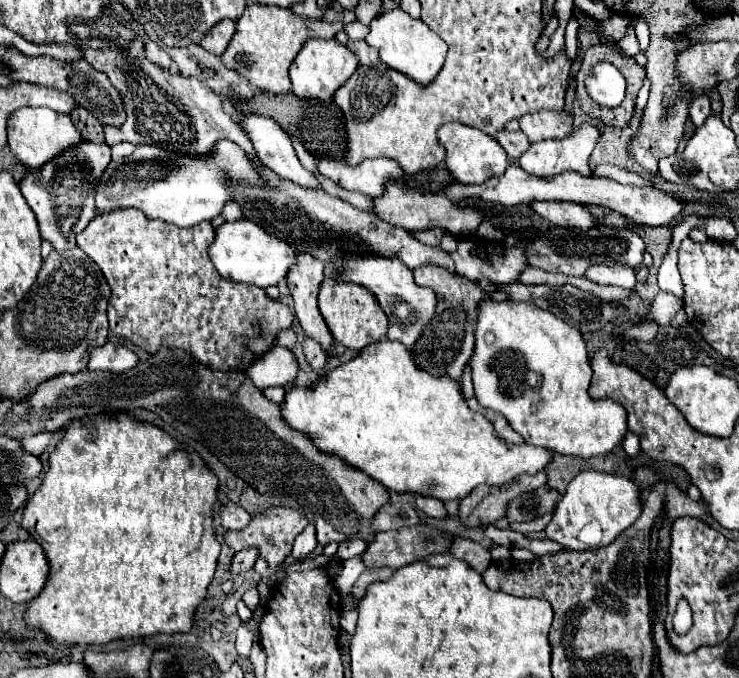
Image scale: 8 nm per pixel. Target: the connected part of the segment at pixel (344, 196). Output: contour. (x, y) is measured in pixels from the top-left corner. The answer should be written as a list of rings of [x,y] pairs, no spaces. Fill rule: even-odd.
[[[323,180],[323,184],[321,186],[331,186],[331,190],[333,190],[333,194],[335,196],[339,196],[341,200],[345,200],[345,202],[349,202],[349,204],[353,204],[355,208],[359,208],[359,210],[363,210],[363,212],[375,212],[373,210],[373,200],[369,200],[367,196],[363,196],[363,194],[353,194],[353,192],[343,192],[343,190],[339,190],[335,184],[331,184],[331,180]]]

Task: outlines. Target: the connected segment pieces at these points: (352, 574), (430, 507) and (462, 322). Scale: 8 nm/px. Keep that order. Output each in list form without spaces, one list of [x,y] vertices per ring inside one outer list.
[[[359,556],[345,560],[341,564],[341,572],[339,572],[337,580],[335,580],[337,582],[337,592],[341,596],[347,596],[351,592],[351,586],[357,582],[357,578],[361,576],[363,570],[365,570],[365,566],[363,566],[363,562],[361,562]]]
[[[415,496],[415,504],[419,510],[423,510],[427,516],[435,516],[435,518],[443,518],[445,516],[445,508],[443,502],[435,500],[435,498],[425,498],[425,496]]]
[[[425,264],[423,268],[415,268],[414,283],[419,286],[431,286],[435,290],[436,298],[439,298],[437,306],[438,315],[433,318],[427,326],[427,330],[422,332],[423,336],[413,348],[413,356],[425,372],[433,376],[451,376],[453,380],[459,380],[463,374],[463,366],[471,358],[473,352],[473,342],[475,342],[475,316],[479,310],[479,302],[483,300],[483,290],[479,284],[471,282],[465,276],[459,276],[455,272],[447,272],[447,268],[439,268],[437,264]]]

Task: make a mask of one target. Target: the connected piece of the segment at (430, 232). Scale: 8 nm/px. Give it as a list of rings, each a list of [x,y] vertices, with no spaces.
[[[427,228],[427,232],[411,232],[411,234],[415,234],[421,244],[439,246],[441,236],[443,236],[443,228]]]

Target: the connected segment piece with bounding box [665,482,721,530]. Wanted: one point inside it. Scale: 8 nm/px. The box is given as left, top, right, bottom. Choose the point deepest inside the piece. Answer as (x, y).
(678, 504)

